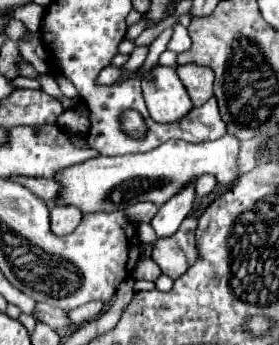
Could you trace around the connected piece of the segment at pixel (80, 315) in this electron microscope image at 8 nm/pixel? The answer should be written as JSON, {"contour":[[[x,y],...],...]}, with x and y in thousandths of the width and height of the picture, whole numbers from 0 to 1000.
{"contour":[[[337,870],[337,875],[315,875],[315,881],[287,887],[287,893],[265,893],[265,899],[237,904],[237,916],[251,922],[251,933],[258,933],[265,945],[287,945],[287,939],[301,939],[301,933],[315,933],[315,928],[351,922],[358,904],[366,904],[366,893],[373,893],[373,875]]]}

